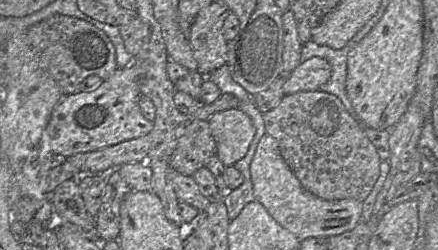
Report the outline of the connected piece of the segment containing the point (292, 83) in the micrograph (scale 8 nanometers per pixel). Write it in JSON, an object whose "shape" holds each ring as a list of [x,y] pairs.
{"shape":[[[312,57],[298,65],[284,83],[284,94],[304,91],[318,91],[331,77],[331,66],[328,61]]]}

